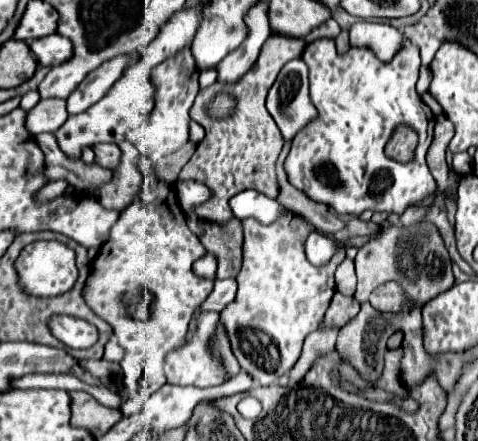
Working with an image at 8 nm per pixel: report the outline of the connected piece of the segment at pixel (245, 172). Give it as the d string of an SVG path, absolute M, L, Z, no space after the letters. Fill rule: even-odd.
M269 36L263 44L259 60L255 66L237 82L237 84L221 84L201 90L191 106L191 118L205 128L205 138L197 144L195 154L179 172L179 180L197 180L207 184L213 190L213 198L195 208L201 220L213 220L215 224L227 224L233 218L229 208L229 200L247 188L263 188L263 194L277 198L279 182L275 174L275 162L285 144L273 116L265 108L265 98L269 88L273 86L279 70L293 58L299 58L305 48L305 40L293 40L283 36ZM217 94L227 94L235 98L235 110L227 118L211 118L209 104Z

